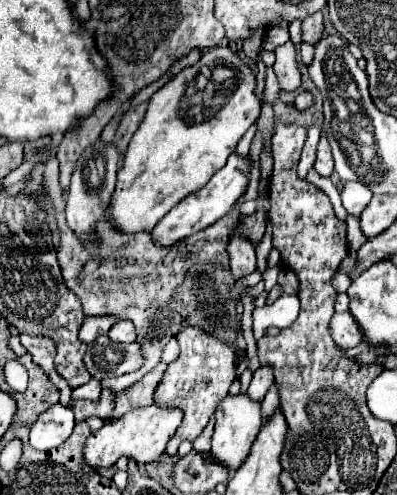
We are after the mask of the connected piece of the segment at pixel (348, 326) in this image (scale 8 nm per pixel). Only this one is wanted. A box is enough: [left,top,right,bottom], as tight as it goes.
[331,312,361,350]

